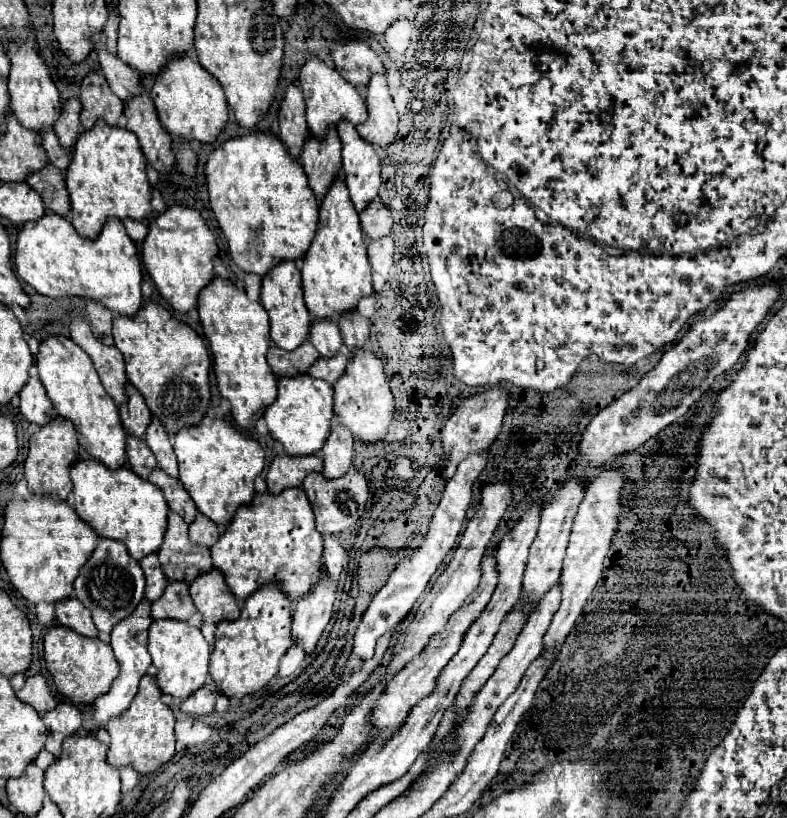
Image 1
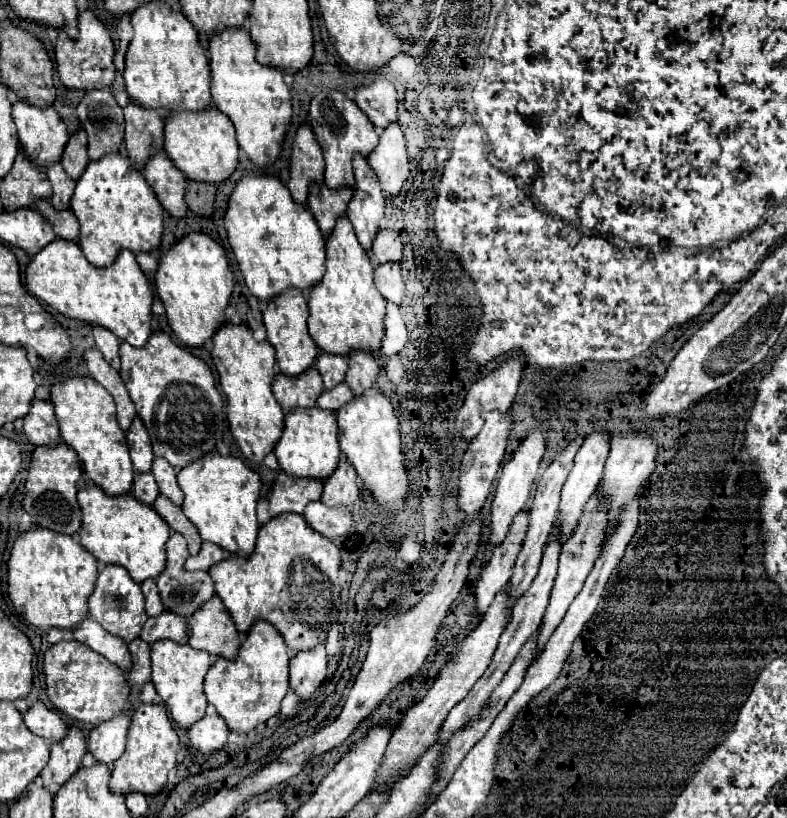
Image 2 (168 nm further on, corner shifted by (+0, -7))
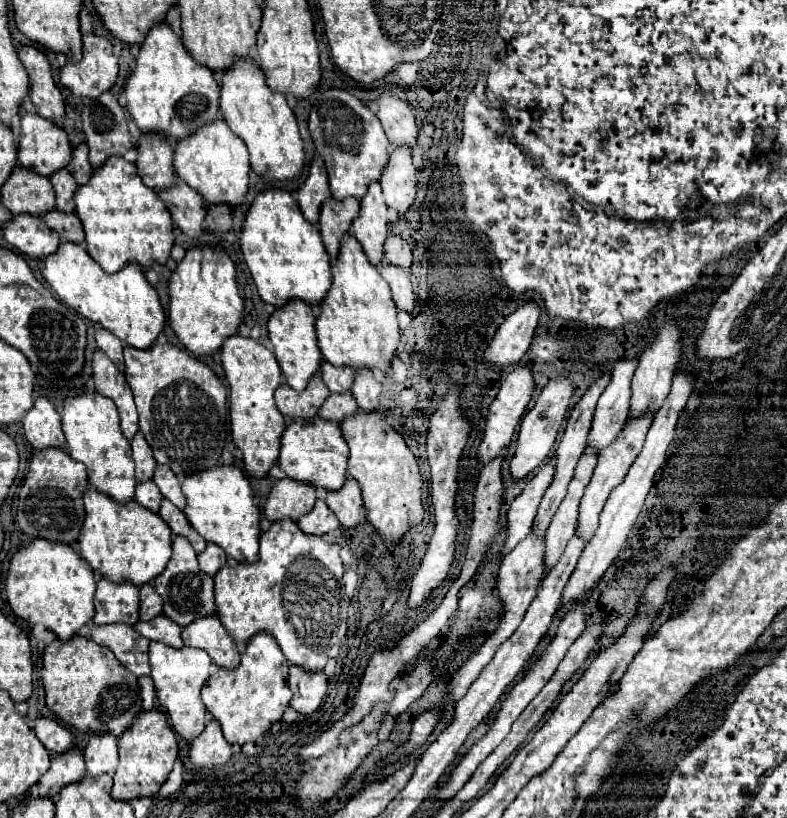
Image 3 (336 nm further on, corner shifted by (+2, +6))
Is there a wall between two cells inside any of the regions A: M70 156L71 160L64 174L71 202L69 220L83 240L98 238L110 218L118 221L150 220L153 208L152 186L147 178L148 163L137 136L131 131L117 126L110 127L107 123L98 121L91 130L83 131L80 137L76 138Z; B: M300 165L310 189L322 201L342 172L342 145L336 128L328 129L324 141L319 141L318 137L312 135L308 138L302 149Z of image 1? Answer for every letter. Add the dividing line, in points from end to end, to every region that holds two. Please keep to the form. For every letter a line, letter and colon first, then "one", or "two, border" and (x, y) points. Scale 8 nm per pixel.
A: one
B: one

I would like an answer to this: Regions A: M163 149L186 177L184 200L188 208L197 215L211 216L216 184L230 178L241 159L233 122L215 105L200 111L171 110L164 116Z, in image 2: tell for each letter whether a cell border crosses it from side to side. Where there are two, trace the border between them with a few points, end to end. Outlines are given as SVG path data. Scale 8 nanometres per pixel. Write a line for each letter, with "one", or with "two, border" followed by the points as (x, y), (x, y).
A: two, border (186, 178), (189, 177), (215, 184)

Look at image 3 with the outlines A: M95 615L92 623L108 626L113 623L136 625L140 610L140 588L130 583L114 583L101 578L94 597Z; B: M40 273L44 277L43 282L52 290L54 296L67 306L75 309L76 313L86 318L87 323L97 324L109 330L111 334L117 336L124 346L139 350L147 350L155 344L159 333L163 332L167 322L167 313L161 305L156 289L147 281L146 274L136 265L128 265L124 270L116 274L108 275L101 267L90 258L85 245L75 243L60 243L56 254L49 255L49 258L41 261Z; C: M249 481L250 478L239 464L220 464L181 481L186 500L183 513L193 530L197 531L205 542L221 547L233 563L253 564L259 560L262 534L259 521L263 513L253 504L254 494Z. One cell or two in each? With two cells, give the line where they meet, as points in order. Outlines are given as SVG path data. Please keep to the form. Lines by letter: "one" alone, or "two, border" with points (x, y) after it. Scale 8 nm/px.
A: one
B: one
C: one

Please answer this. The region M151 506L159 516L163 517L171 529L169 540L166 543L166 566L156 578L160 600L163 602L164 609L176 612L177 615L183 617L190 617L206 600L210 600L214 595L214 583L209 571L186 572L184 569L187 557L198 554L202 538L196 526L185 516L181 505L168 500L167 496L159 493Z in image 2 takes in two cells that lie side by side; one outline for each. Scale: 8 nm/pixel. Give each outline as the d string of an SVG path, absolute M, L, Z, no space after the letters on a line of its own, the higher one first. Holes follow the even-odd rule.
M159 493L151 506L167 522L171 531L179 532L185 537L189 555L197 555L201 548L202 538L196 526L185 516L181 505L175 504L168 500L167 496Z
M171 531L166 543L166 566L163 572L157 576L156 584L164 609L176 612L177 615L183 617L193 615L206 600L210 600L214 595L214 583L209 571L186 572L184 569L185 561L189 556L185 537L179 532Z

